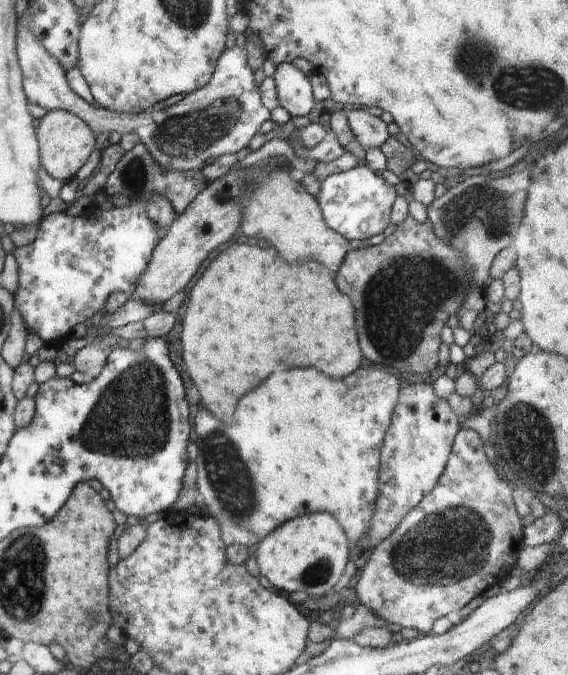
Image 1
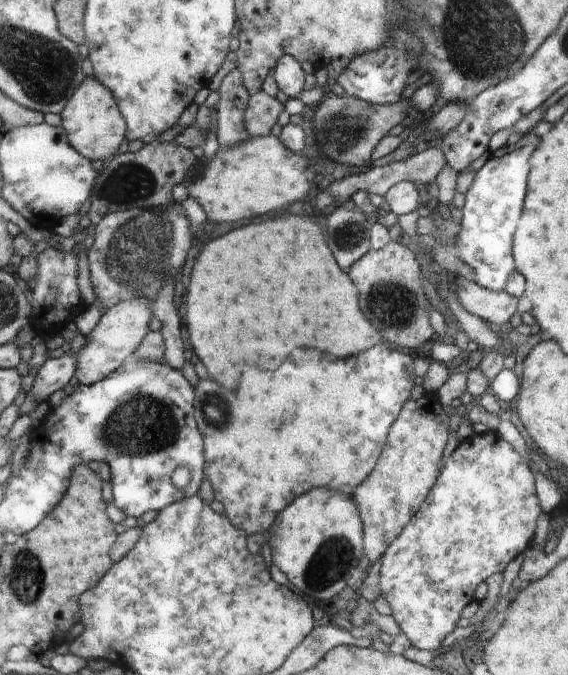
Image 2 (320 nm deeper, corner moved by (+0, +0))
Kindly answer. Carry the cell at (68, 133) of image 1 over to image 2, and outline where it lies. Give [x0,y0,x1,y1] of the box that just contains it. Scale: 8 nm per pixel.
[60,76,128,161]

